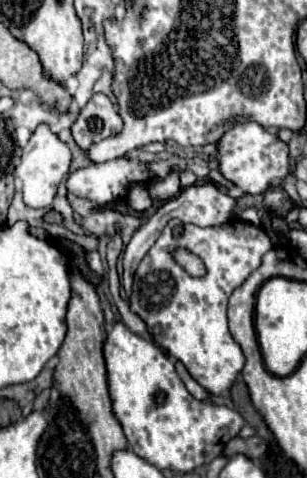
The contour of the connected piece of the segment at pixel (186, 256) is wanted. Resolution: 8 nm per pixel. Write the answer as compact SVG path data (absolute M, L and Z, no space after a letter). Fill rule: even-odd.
M179 249L179 251L175 251L175 253L173 253L173 257L175 257L175 261L177 261L179 265L183 265L183 267L187 269L187 273L189 273L189 275L195 275L195 277L205 275L205 267L203 267L201 259L199 259L199 257L195 257L193 253Z

